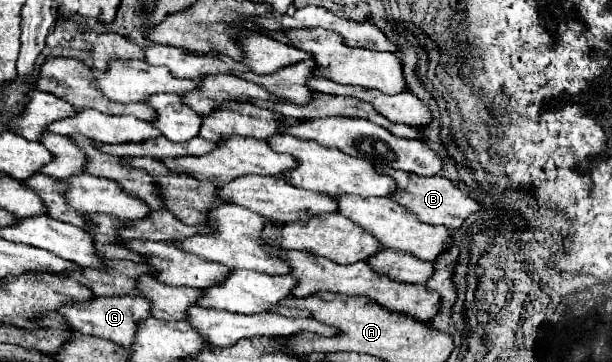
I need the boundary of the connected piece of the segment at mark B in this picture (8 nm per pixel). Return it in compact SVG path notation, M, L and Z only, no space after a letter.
M378 167L378 173L382 175L390 175L396 181L396 189L390 195L396 203L400 203L402 207L410 209L410 213L414 213L418 217L418 221L428 223L428 225L444 225L448 229L456 229L464 223L464 219L478 211L478 203L474 199L470 199L468 195L464 195L450 179L446 177L418 177L416 173L406 173L406 171L394 171L390 167Z

